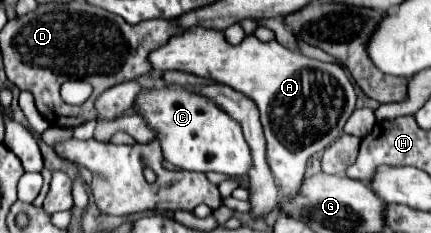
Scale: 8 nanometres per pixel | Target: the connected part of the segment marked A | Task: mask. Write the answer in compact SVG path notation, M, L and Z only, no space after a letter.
M189 28L183 34L171 36L169 42L163 44L163 48L155 48L149 54L149 64L153 70L161 70L161 72L181 70L181 72L189 72L195 76L211 78L211 80L227 84L227 86L243 92L251 100L255 100L255 104L259 106L259 112L261 112L261 124L263 124L265 138L267 138L267 162L271 166L271 172L273 172L277 184L281 186L281 196L295 196L299 192L301 180L305 176L307 160L313 154L325 150L331 142L335 142L341 136L343 126L345 126L347 118L351 116L351 112L355 110L355 100L357 100L351 80L347 78L343 68L337 64L307 58L301 52L293 52L293 50L281 46L277 40L261 42L255 36L245 36L241 44L233 46L225 40L223 32L213 32L211 28L207 28L207 30L205 28Z

